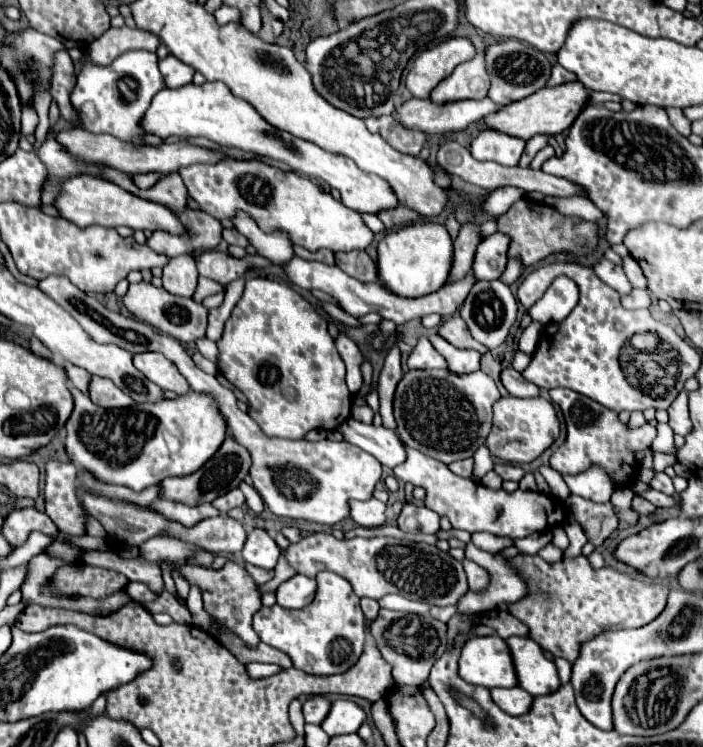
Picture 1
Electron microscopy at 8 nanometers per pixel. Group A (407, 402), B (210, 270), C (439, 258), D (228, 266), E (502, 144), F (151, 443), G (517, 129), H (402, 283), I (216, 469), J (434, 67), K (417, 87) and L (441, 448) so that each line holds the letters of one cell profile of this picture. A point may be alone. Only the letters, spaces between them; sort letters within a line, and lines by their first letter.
A L
B D
C H
E
F
G
I
J K

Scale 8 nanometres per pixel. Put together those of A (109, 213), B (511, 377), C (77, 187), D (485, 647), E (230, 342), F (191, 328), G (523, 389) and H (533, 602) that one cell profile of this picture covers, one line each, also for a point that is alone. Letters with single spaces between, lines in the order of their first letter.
A C
B G
D
E
F
H

